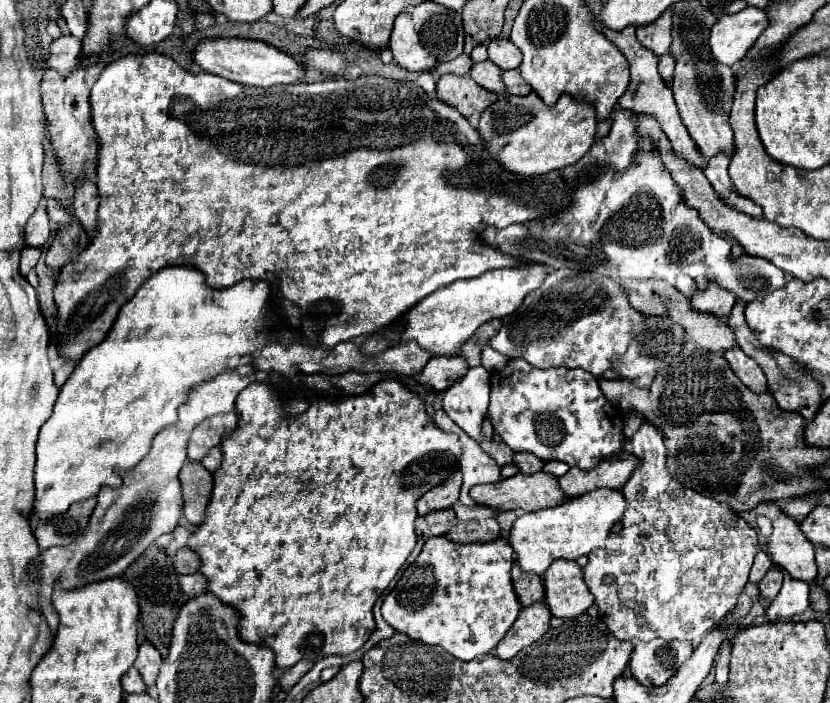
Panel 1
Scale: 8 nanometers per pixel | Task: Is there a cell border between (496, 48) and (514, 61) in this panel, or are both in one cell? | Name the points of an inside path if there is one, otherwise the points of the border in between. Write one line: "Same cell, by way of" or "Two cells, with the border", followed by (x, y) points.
Same cell, by way of (506, 50)

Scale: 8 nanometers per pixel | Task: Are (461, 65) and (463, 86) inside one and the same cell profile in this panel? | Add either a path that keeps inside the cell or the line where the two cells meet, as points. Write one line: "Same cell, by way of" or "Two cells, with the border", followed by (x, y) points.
Two cells, with the border (438, 78), (445, 76), (446, 74), (453, 74), (458, 76), (469, 75)

